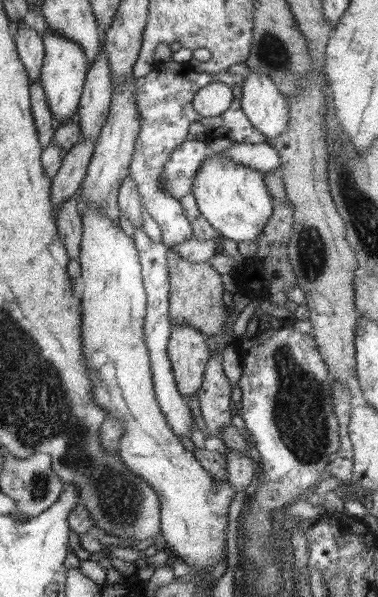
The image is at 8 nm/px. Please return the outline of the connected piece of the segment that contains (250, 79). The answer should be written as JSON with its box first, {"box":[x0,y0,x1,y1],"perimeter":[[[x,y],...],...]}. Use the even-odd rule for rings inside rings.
{"box":[242,70,290,139],"perimeter":[[[250,70],[248,77],[244,79],[242,92],[242,110],[246,113],[250,122],[260,130],[264,136],[274,139],[280,133],[284,134],[287,131],[288,121],[290,119],[288,98],[278,90],[276,83],[272,81],[268,75]]]}

